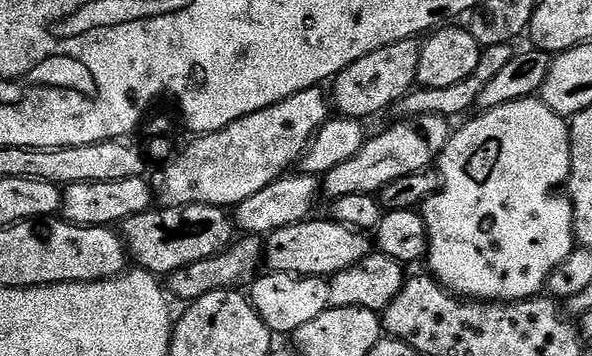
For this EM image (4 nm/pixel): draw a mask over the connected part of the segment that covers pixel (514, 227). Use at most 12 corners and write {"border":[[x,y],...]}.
{"border":[[538,97],[437,159],[426,269],[534,298],[576,249],[571,128]]}

